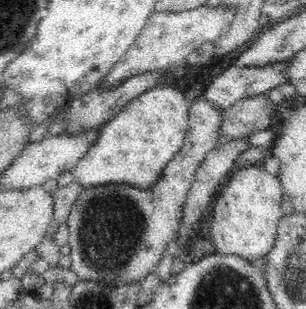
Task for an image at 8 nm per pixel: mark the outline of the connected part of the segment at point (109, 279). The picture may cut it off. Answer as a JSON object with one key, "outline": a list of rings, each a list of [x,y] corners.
{"outline":[[[203,94],[196,97],[189,105],[189,129],[183,147],[179,153],[165,165],[163,175],[159,182],[149,189],[139,189],[132,185],[95,185],[79,187],[83,194],[78,198],[66,219],[69,227],[68,244],[71,246],[71,270],[79,276],[80,281],[91,281],[107,286],[121,286],[122,284],[141,285],[145,278],[152,272],[156,272],[160,261],[164,258],[168,243],[175,242],[182,225],[183,211],[189,194],[189,189],[195,179],[195,171],[203,163],[205,155],[218,147],[223,123],[223,109],[211,104]]]}

